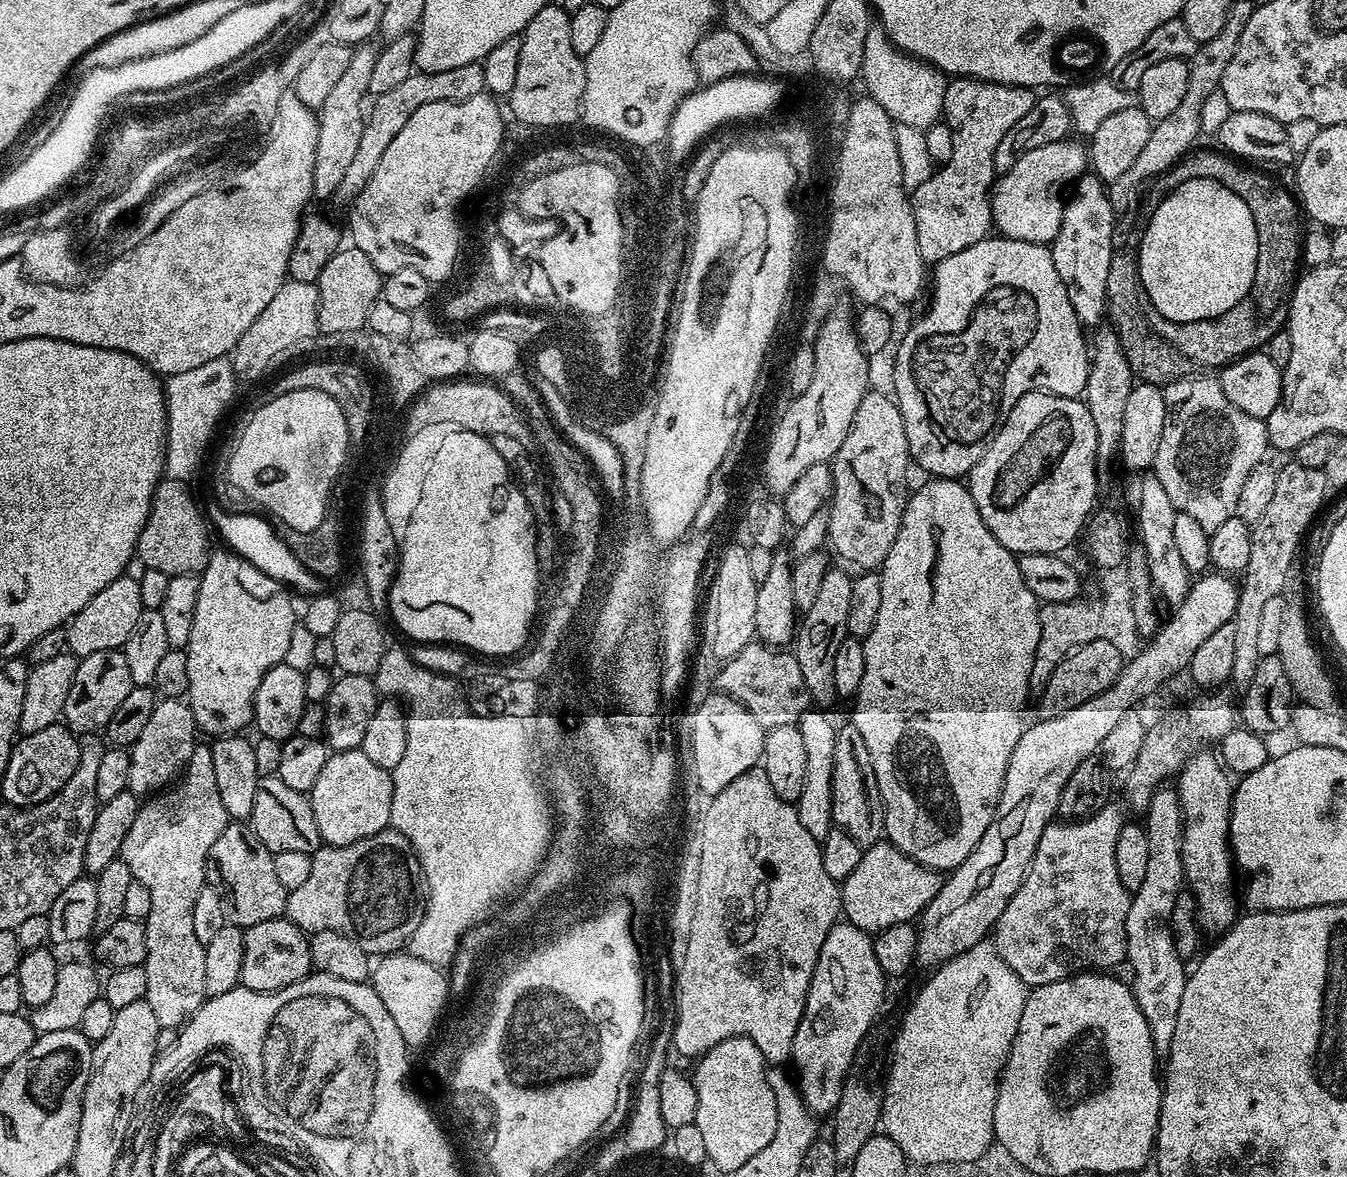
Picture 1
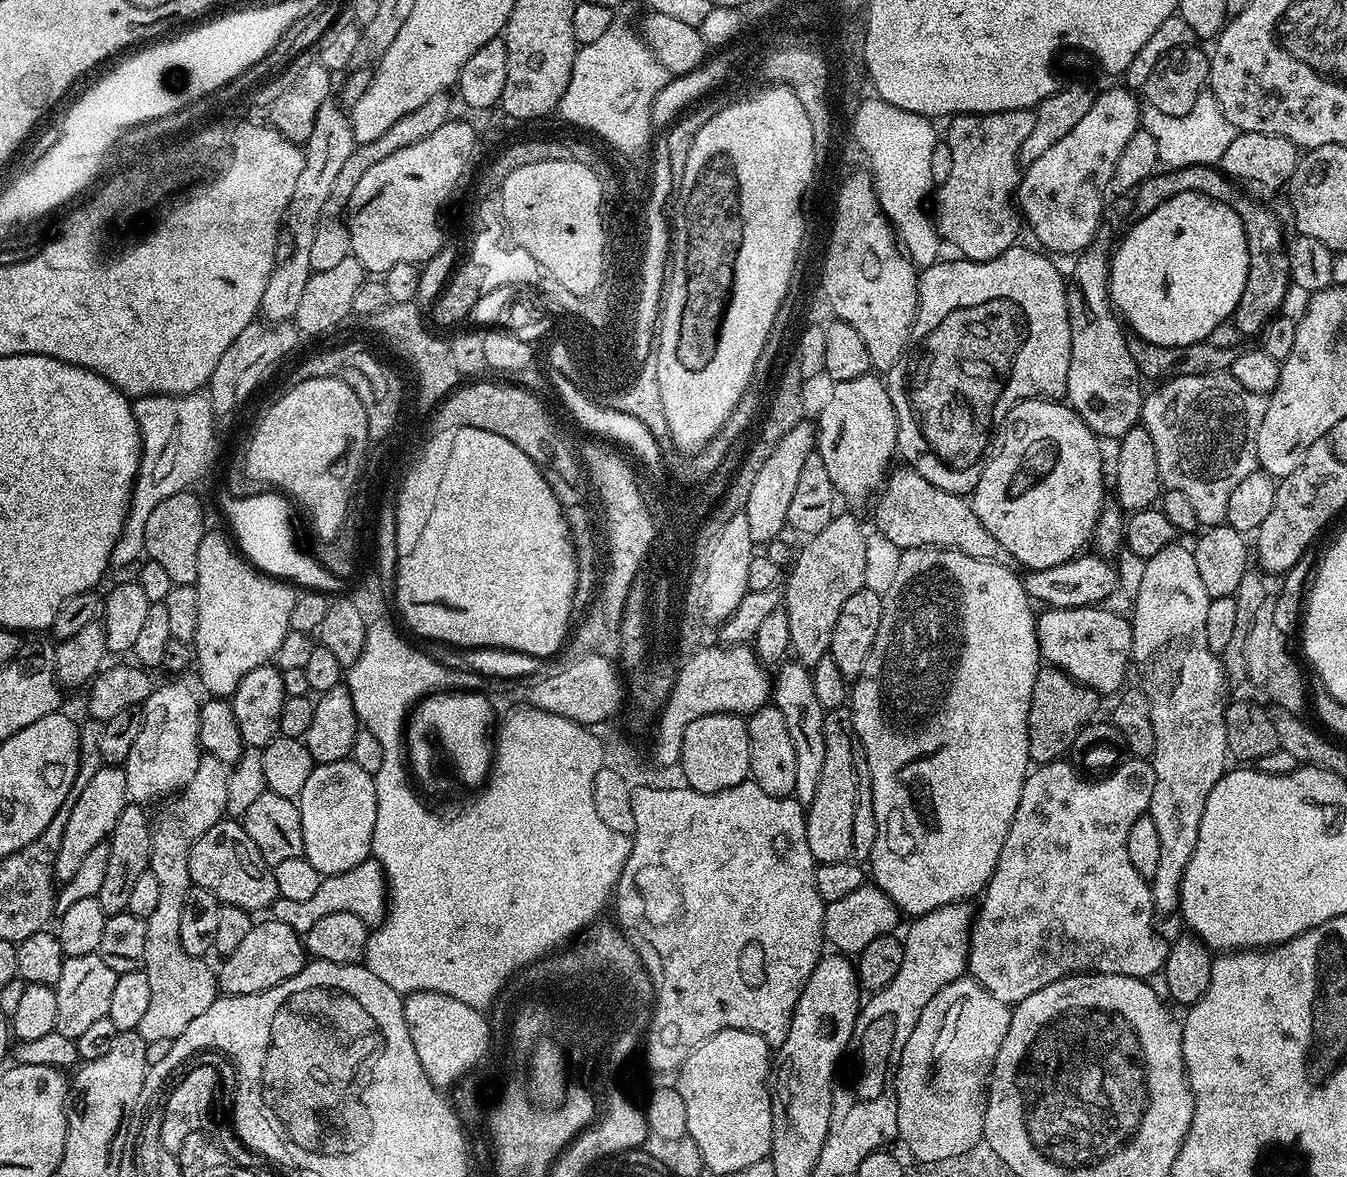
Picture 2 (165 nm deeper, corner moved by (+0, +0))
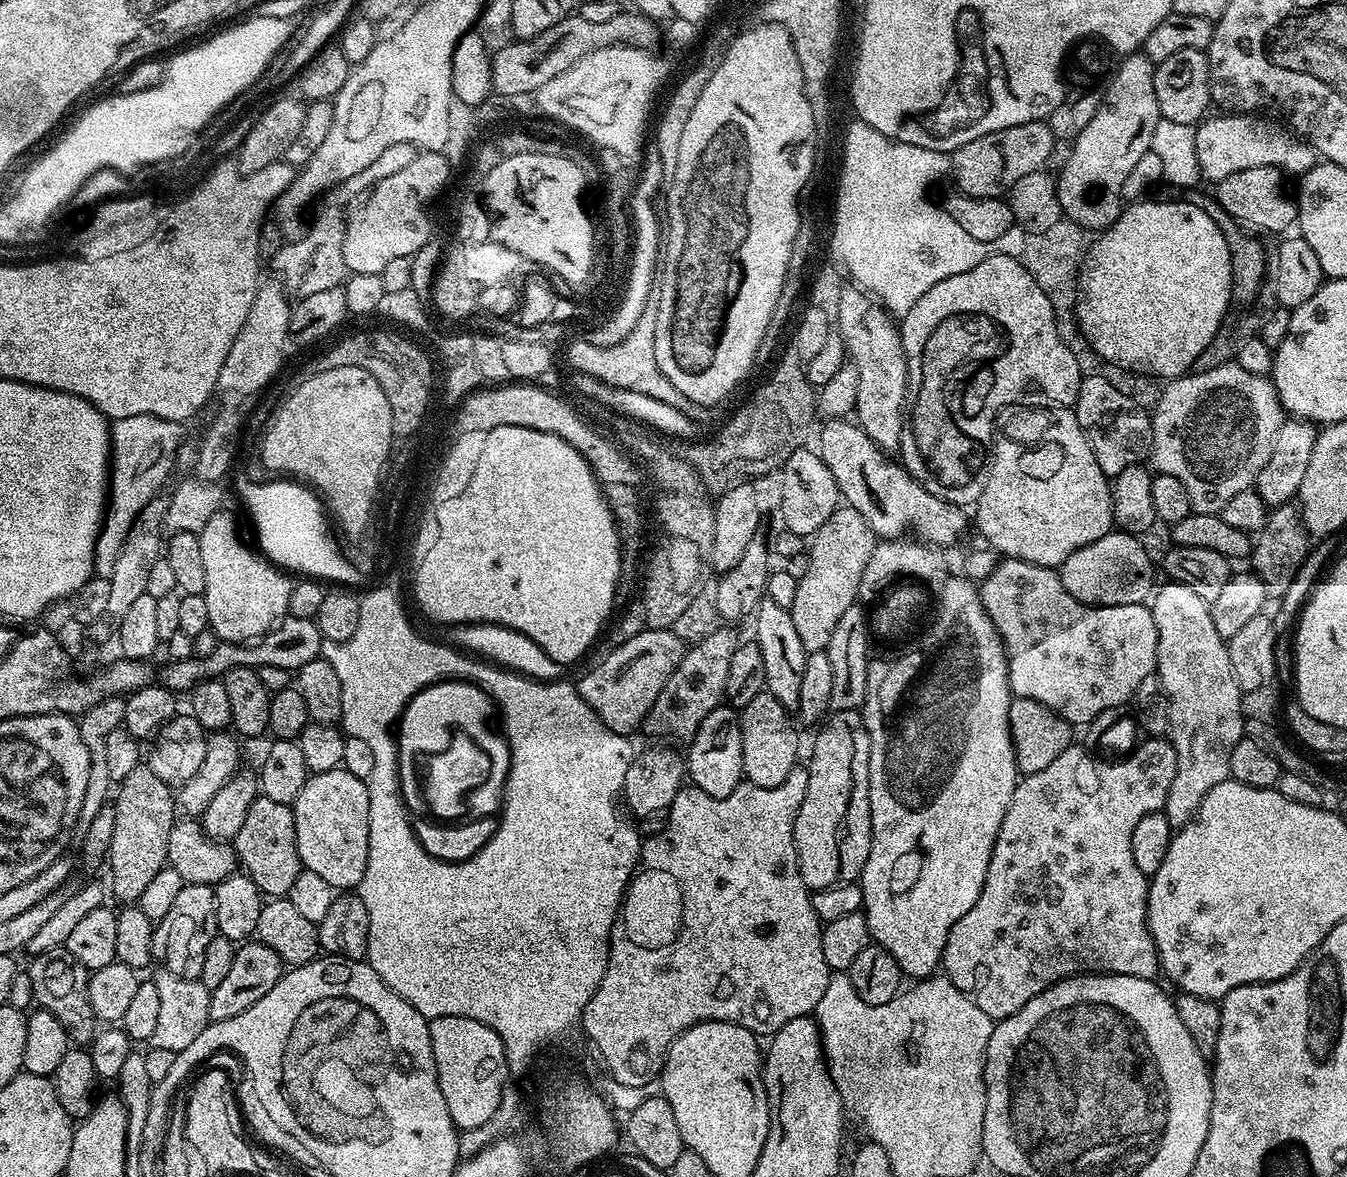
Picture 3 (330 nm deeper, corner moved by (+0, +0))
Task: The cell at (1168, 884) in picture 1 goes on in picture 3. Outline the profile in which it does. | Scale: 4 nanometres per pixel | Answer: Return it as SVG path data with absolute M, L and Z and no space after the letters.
M1164 582L1155 589L1150 600L1154 614L1154 626L1158 626L1158 658L1156 659L1155 675L1159 676L1164 693L1168 699L1170 710L1170 739L1176 757L1178 770L1174 774L1174 783L1170 786L1170 794L1166 794L1163 814L1174 830L1187 826L1196 817L1196 811L1202 806L1206 794L1214 790L1222 781L1230 776L1230 754L1234 754L1234 746L1245 739L1245 714L1242 707L1242 693L1234 666L1230 662L1228 645L1214 627L1214 618L1210 611L1209 601L1198 598L1194 590L1185 584Z

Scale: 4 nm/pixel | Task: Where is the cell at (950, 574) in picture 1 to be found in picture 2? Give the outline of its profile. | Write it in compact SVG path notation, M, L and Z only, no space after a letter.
M910 548L902 551L894 580L888 592L883 593L882 618L878 622L878 634L874 638L872 656L866 658L862 674L855 677L850 688L854 730L864 747L872 779L876 841L870 857L870 876L876 887L881 888L908 918L925 916L927 912L933 912L947 904L958 904L972 898L968 896L975 897L983 893L993 870L996 869L998 854L1002 854L1002 842L1006 842L1010 822L1014 822L1018 798L1022 798L1022 786L1030 771L1030 694L1034 690L1034 678L1042 667L1042 661L1036 637L1037 613L1032 612L1033 605L1024 589L1024 581L1019 575L1016 577L1016 574L1011 568L970 558L970 554L962 554L953 548Z

